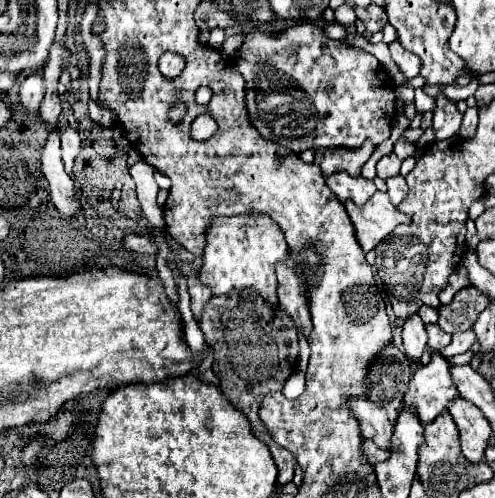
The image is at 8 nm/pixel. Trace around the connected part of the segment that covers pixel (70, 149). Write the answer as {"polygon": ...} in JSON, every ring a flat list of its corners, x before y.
{"polygon":[[66,128,65,130,61,130,59,135,61,141,61,150,63,151,62,159,64,168,66,173,74,181,75,188,78,190,78,194,80,194,80,186,78,186,78,182,76,182,76,179,72,174,72,168,74,165,74,158,76,158,76,156,79,154,78,151,81,150,81,138,78,132,73,128]]}

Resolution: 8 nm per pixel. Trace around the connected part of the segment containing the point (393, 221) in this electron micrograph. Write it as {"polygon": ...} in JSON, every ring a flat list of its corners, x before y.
{"polygon":[[376,192,366,204,358,206,352,200,344,202,346,212,352,220,356,240,364,252,376,248,380,240,384,240,396,226,410,224,410,216,392,206,386,192]]}

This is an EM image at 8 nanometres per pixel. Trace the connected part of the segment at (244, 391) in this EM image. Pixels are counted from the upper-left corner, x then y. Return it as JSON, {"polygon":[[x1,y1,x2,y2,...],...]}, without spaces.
{"polygon":[[244,288,244,290,230,290,224,296,212,296,202,310,198,326,204,332,206,344,214,348,212,370,220,378,222,394,250,420,254,436,268,446,278,466,278,478,288,478,290,482,294,476,294,454,272,442,268,430,258,418,258,408,262,404,262,398,268,392,280,392,284,382,296,370,298,362,296,324,292,322,286,310,272,306,258,292]]}

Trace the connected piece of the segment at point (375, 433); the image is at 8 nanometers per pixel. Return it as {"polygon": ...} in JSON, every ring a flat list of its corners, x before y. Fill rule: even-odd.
{"polygon":[[354,398,350,402,350,410,360,420,364,438,370,438,382,450,392,450,390,438,394,432,394,424,388,420,388,414,384,408,374,406,366,398]]}

